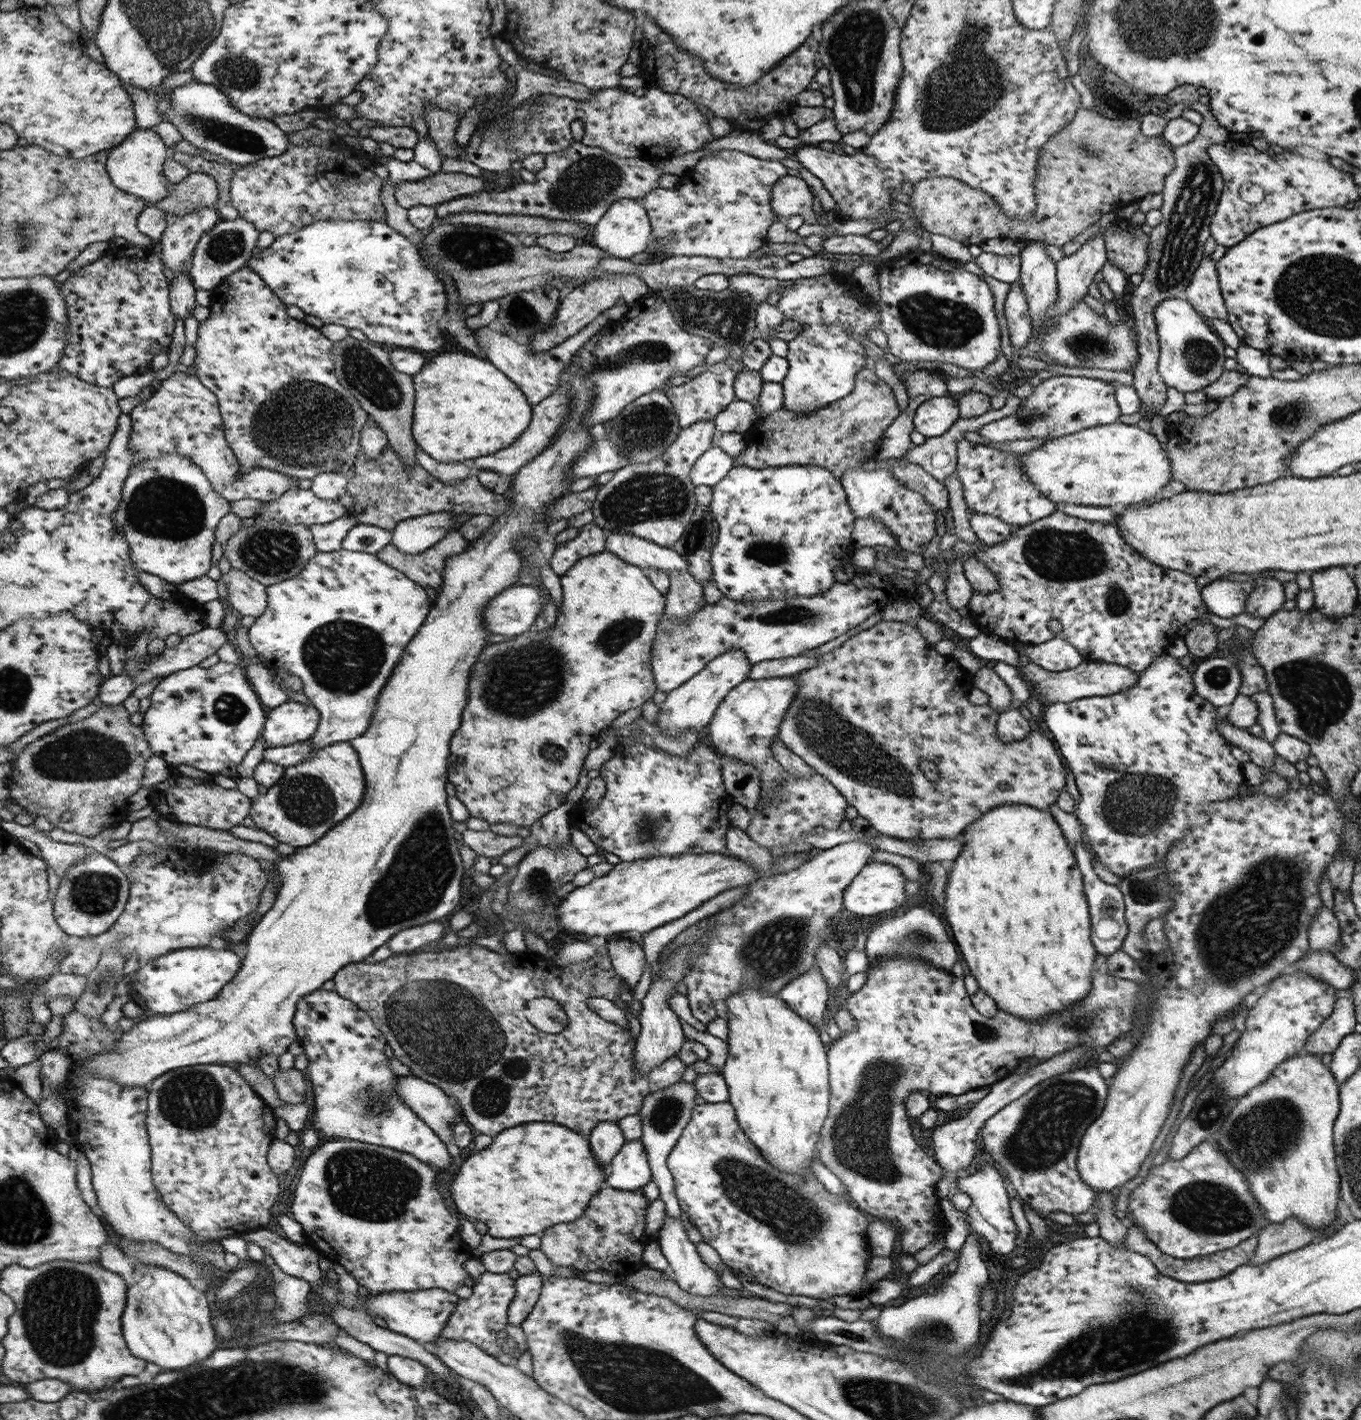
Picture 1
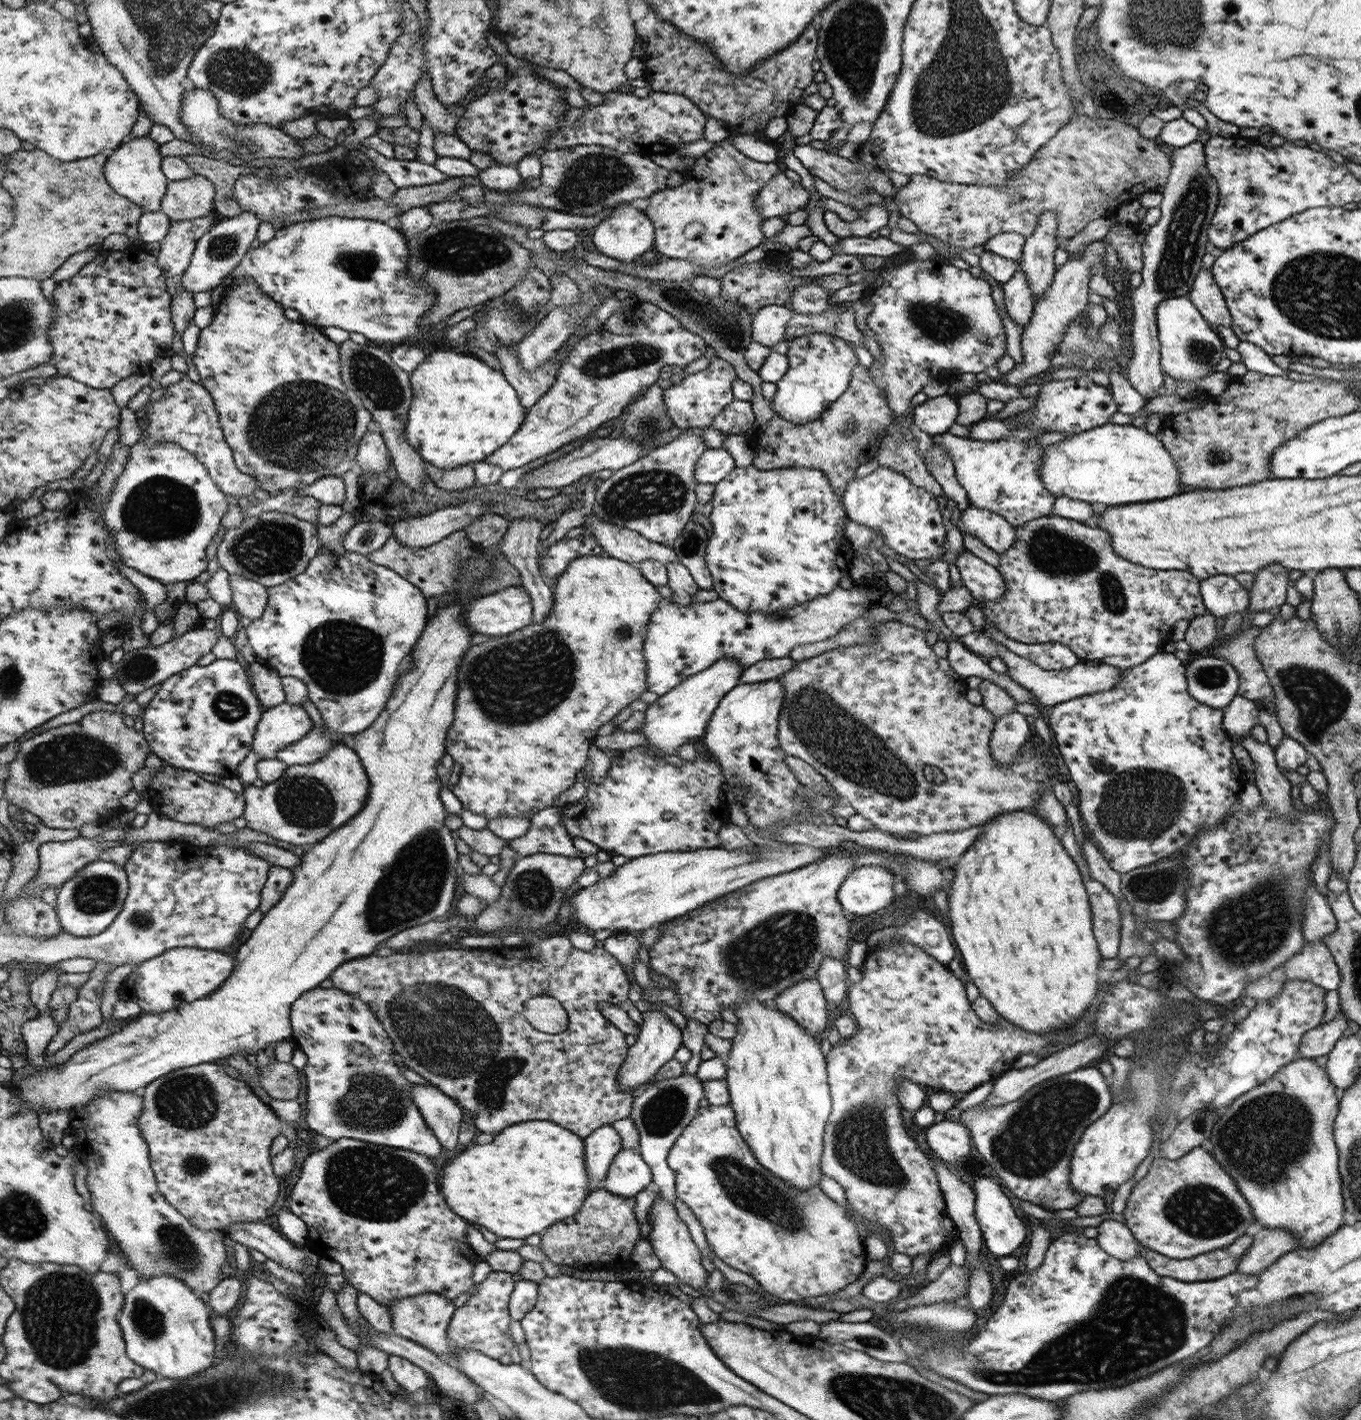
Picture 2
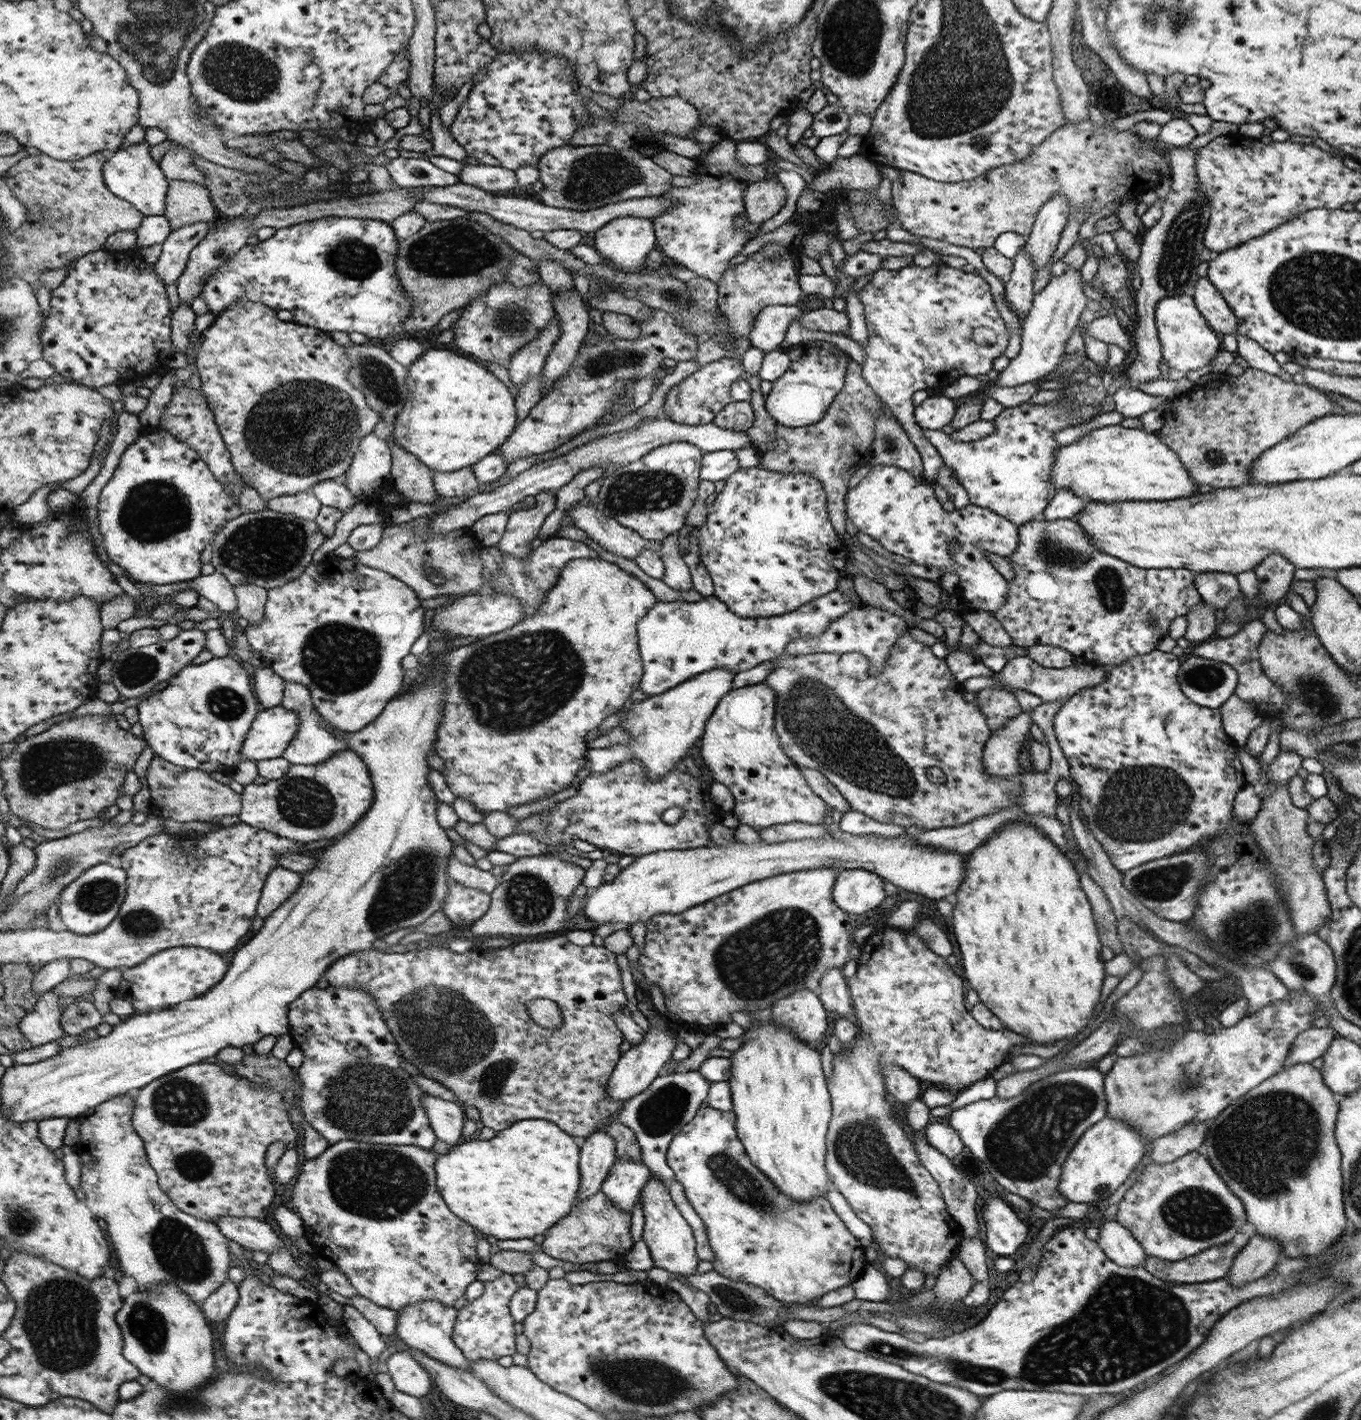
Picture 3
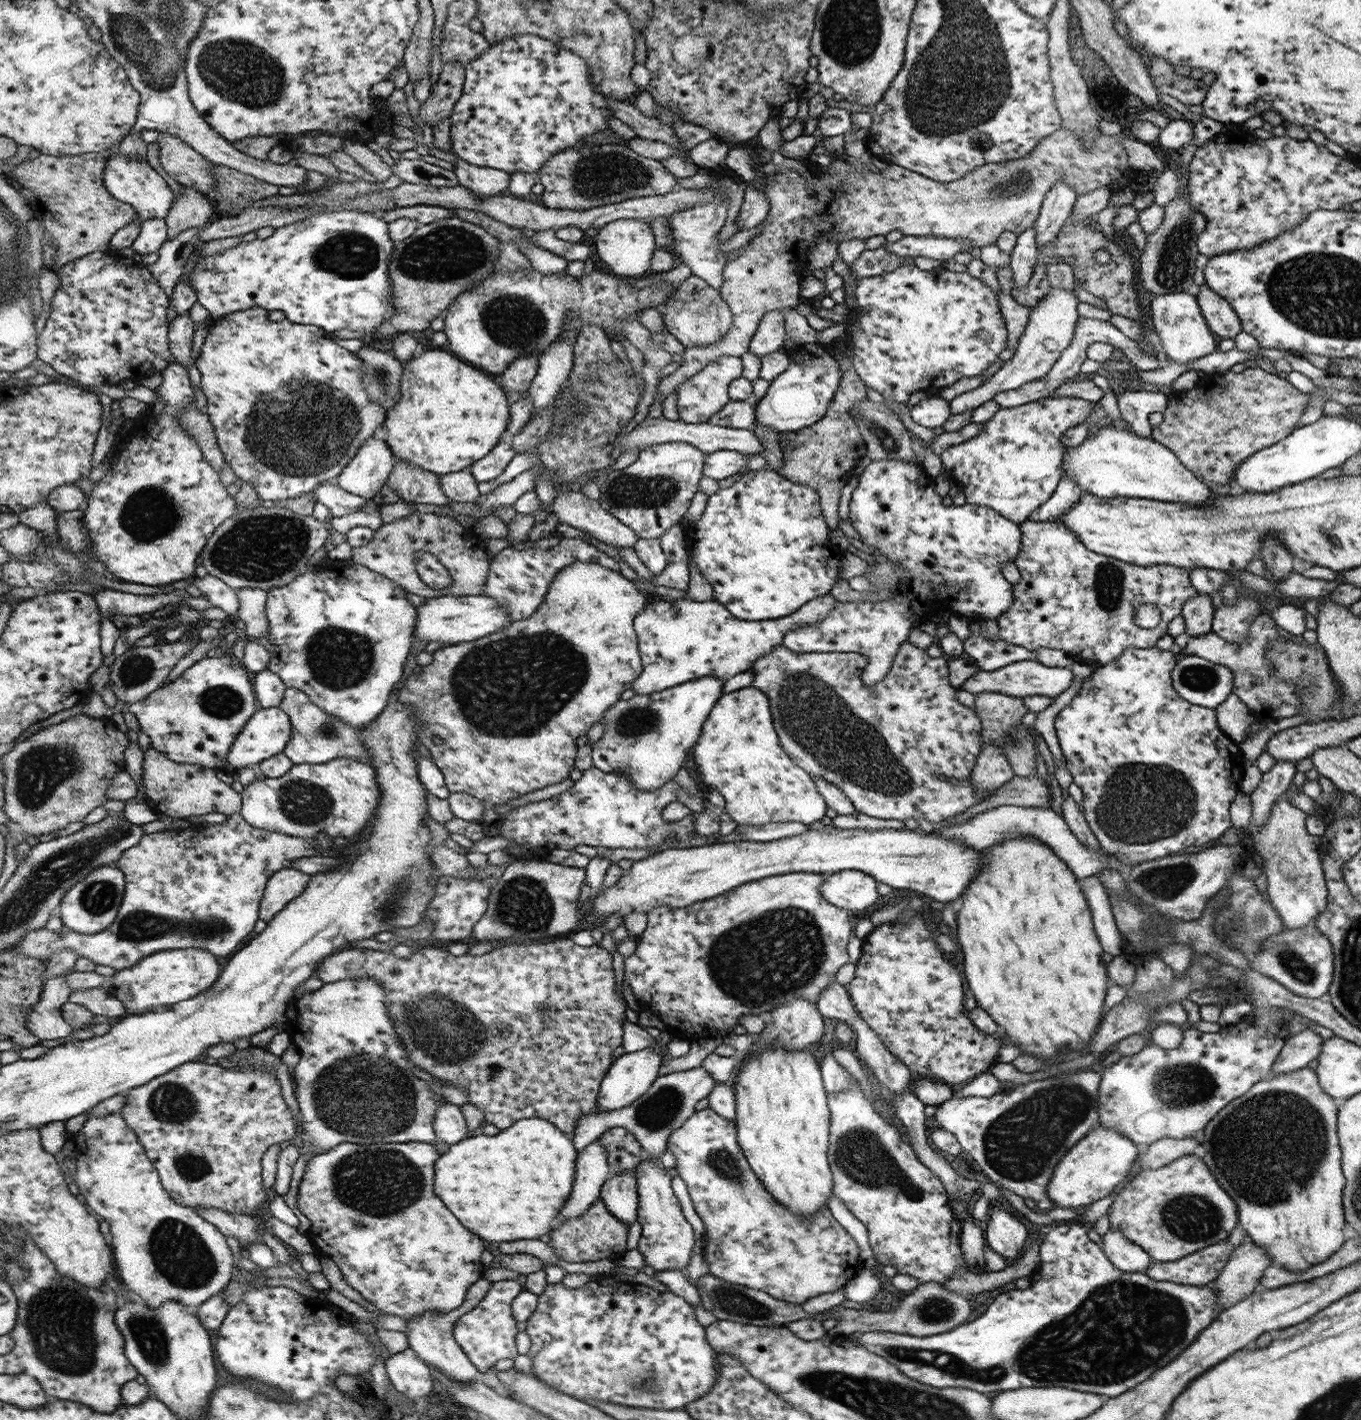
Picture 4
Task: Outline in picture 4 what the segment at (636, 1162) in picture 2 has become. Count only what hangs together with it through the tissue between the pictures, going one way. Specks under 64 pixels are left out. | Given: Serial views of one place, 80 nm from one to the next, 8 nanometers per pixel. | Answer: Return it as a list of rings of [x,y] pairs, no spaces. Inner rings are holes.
[[[623,1170],[612,1174],[602,1187],[601,1199],[612,1214],[630,1227],[636,1220],[636,1212],[639,1212],[637,1170]]]

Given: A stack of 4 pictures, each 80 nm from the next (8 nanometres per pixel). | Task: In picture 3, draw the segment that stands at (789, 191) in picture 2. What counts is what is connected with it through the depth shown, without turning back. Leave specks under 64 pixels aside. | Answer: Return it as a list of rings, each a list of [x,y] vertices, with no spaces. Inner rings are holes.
[[[780,180],[755,182],[745,192],[746,217],[749,222],[763,223],[780,212],[786,202],[786,189]]]

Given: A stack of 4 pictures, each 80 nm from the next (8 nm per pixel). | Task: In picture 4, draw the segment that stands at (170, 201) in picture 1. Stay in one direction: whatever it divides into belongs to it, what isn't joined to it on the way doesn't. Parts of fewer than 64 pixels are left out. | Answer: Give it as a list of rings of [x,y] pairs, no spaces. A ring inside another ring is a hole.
[[[182,185],[180,194],[174,197],[173,208],[164,218],[167,224],[167,239],[172,240],[183,230],[210,223],[210,216],[214,216],[215,211],[209,195]]]

